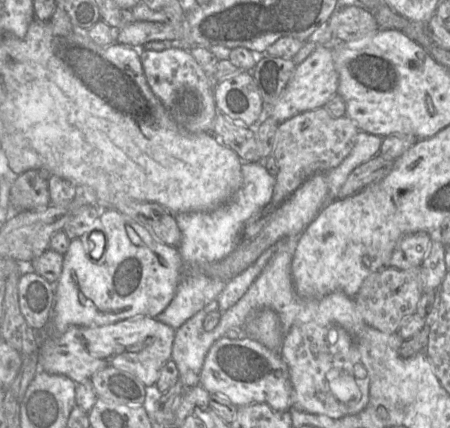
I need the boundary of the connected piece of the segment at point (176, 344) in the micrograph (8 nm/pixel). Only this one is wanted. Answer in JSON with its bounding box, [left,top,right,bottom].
[171,301,226,391]

